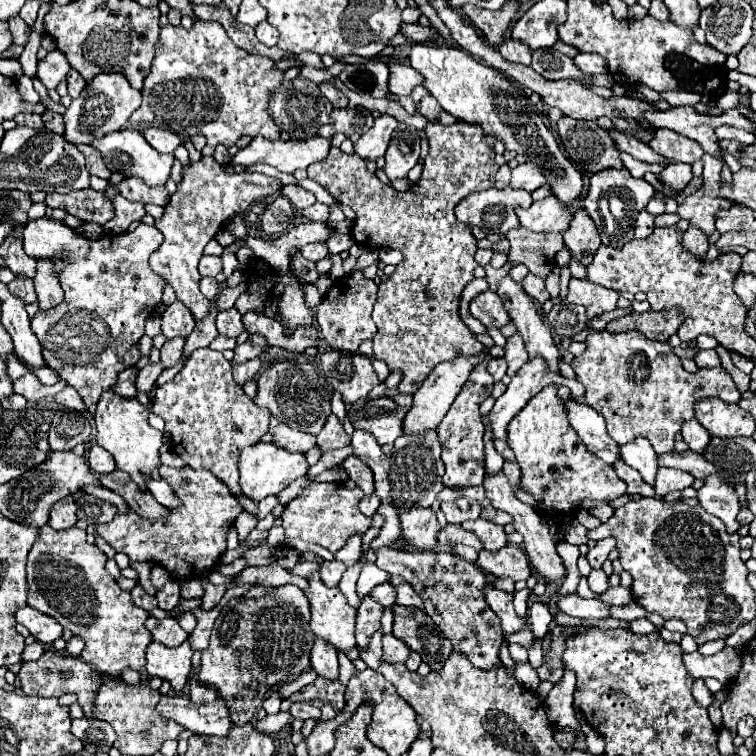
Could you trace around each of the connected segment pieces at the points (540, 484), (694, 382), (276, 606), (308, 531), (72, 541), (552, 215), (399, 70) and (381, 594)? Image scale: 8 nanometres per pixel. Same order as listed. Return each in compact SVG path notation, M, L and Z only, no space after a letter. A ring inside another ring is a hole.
M546 386L542 388L508 424L508 446L514 450L516 460L522 470L522 490L534 496L534 508L546 518L564 520L564 516L574 516L574 512L580 510L582 500L616 500L626 492L626 484L616 476L614 468L606 462L598 460L580 440L574 428L570 428L570 422L566 420L564 404L560 402L556 388Z
M588 330L586 350L572 360L572 368L578 374L578 380L584 384L586 394L582 398L584 404L596 408L608 426L608 434L622 446L638 436L650 440L656 454L666 454L674 450L674 436L680 432L682 424L694 418L694 404L702 398L720 398L724 402L738 402L740 392L732 380L732 376L724 368L700 368L698 374L690 374L684 370L682 360L674 354L668 342L656 342L644 338L638 330L612 334L606 330Z
M296 584L280 586L274 594L262 596L258 600L232 598L216 618L210 636L210 646L202 652L198 682L216 690L228 706L232 724L242 726L254 720L264 694L272 686L282 682L294 682L302 672L310 670L310 648L314 646L314 640L316 636L310 628L310 602L306 600L304 590L300 590Z
M312 482L302 496L292 500L282 512L282 526L286 530L286 540L300 538L312 544L320 544L330 552L340 550L350 534L364 534L370 528L370 518L358 510L358 502L364 496L360 488L348 490L342 482Z
M48 524L40 528L40 536L28 554L28 606L56 618L66 630L84 638L82 660L94 670L118 678L122 670L142 670L144 652L152 642L144 622L150 614L138 608L130 592L124 592L116 580L104 570L108 556L86 542L86 530L68 528L54 530Z
M554 196L534 202L530 208L516 208L516 216L522 226L532 232L564 232L570 226L572 214L566 206L558 204Z
M394 58L388 62L390 68L390 80L388 80L388 88L392 94L396 96L410 96L410 92L416 86L424 84L424 76L418 74L412 66L408 64L400 64Z
M384 582L384 584L380 584L380 586L376 586L376 588L372 590L372 598L374 598L376 602L388 606L388 608L396 602L394 596L396 596L396 592L394 592L394 586L392 586L390 582Z

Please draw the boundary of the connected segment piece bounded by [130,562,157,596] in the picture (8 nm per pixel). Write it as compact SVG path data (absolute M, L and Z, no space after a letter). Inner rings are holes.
M130 562L130 567L138 573L138 582L140 582L145 592L155 596L157 590L150 581L150 570L152 565L147 562Z

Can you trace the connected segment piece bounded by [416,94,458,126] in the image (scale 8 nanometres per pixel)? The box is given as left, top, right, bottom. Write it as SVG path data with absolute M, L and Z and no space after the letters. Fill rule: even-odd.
M426 94L422 98L422 102L416 106L418 114L422 114L424 118L428 118L430 122L440 122L444 126L450 126L450 124L456 124L458 118L454 118L452 114L448 114L444 108L440 108L440 104L434 100L434 96Z

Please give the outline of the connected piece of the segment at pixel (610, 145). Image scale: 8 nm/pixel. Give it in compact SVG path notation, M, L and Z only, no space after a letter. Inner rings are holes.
M568 116L558 120L558 134L568 156L584 170L596 174L604 168L622 168L614 140L596 122L582 122Z

